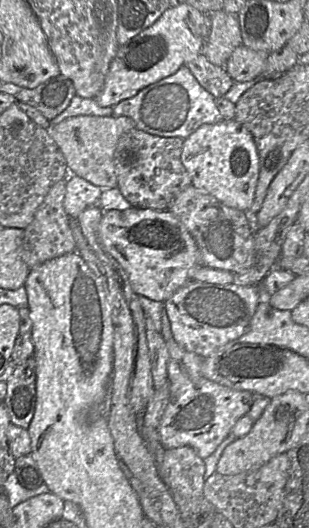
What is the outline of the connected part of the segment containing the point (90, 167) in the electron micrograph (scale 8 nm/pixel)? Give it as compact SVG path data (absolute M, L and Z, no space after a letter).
M79 115L50 124L47 131L64 155L69 174L77 175L104 189L117 187L114 150L119 138L133 128L135 123L127 116Z

